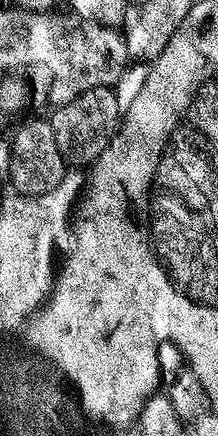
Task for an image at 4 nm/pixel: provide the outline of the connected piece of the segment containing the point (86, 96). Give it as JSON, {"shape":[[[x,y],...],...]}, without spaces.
{"shape":[[[101,87],[83,91],[69,103],[62,104],[49,115],[53,127],[54,140],[61,157],[71,169],[87,169],[97,162],[101,153],[115,138],[121,122],[121,112],[117,97],[111,87]]]}

